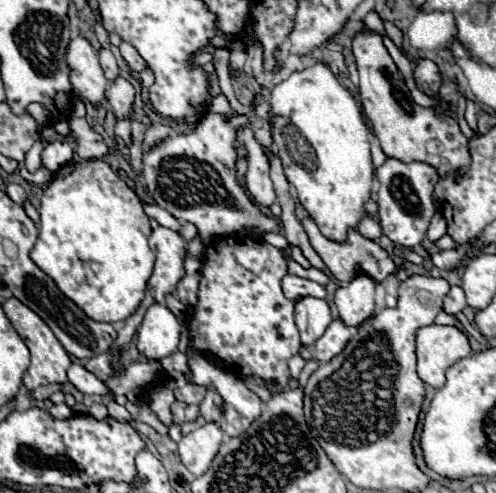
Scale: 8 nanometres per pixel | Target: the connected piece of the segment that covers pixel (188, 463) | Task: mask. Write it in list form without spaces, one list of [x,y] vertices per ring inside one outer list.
[[[206,422],[202,428],[186,434],[178,442],[182,464],[196,476],[204,474],[210,468],[222,440],[224,440],[222,426],[218,426],[216,422]]]

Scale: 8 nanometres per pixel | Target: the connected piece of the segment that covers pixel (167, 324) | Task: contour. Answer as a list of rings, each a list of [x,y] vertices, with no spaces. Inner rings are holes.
[[[152,304],[138,328],[138,350],[148,360],[160,360],[174,352],[180,338],[180,322],[166,304]]]

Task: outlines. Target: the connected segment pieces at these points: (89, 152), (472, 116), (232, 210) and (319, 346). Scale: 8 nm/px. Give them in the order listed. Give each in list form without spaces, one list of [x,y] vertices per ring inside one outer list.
[[[70,118],[70,130],[76,136],[78,142],[78,156],[84,160],[94,160],[94,158],[104,158],[108,152],[108,146],[104,138],[90,128],[86,118]]]
[[[468,100],[466,103],[466,110],[464,113],[465,120],[467,121],[468,125],[474,132],[478,132],[477,127],[477,116],[478,116],[478,108],[473,101]]]
[[[204,114],[192,132],[162,140],[142,158],[142,176],[154,202],[168,210],[174,218],[196,224],[204,244],[244,226],[258,228],[260,232],[276,230],[276,220],[264,216],[260,206],[256,206],[236,182],[236,150],[232,144],[240,124],[246,124],[244,116],[236,116],[226,122],[220,114]]]
[[[334,318],[330,322],[330,326],[326,328],[326,332],[314,342],[310,344],[310,348],[302,346],[300,348],[300,356],[308,362],[308,360],[318,360],[318,362],[328,362],[332,360],[338,352],[342,352],[342,348],[346,346],[350,338],[348,326],[342,324],[342,320]]]

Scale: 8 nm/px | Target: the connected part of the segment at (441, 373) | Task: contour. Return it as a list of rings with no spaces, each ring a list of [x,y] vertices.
[[[424,326],[416,334],[418,376],[426,384],[442,388],[446,384],[446,368],[470,352],[468,336],[456,326]]]

